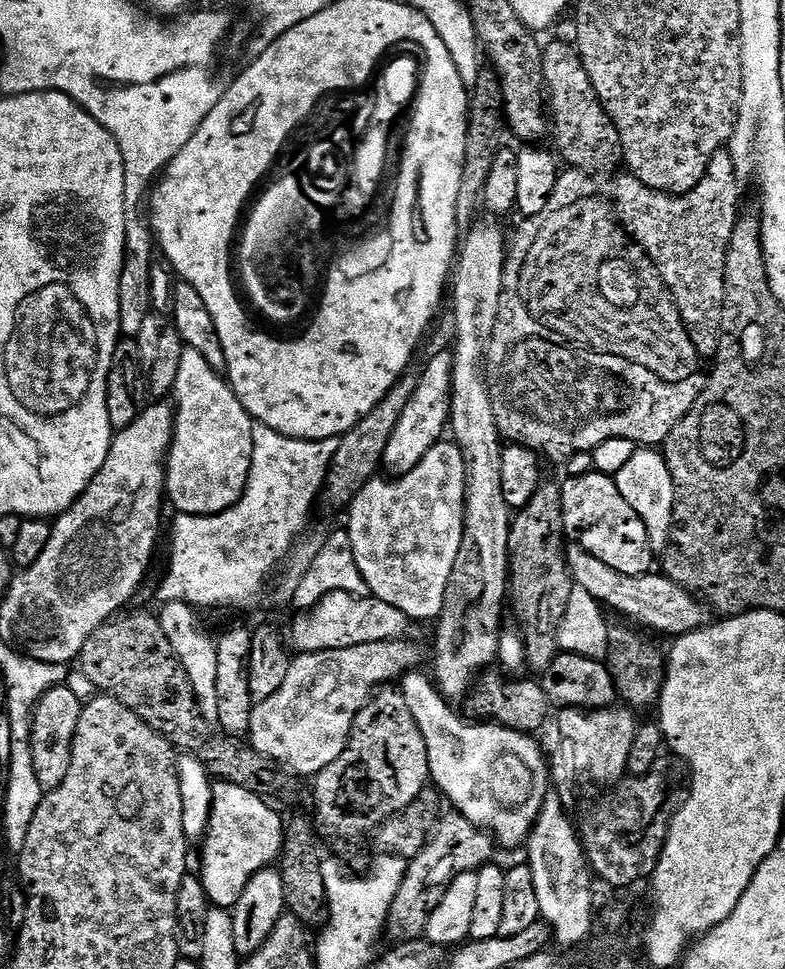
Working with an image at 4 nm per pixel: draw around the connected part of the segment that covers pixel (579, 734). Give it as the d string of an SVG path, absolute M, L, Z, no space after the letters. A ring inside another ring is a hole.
M613 706L611 708L598 708L595 710L581 710L578 708L559 709L560 736L564 741L560 744L560 757L554 760L554 784L563 801L576 792L577 776L588 784L612 784L615 780L625 779L630 750L633 749L638 720L635 720L633 709L627 706Z

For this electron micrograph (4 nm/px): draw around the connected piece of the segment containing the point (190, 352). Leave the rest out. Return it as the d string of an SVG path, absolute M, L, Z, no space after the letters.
M185 347L174 389L174 407L176 425L172 435L172 447L168 449L166 461L166 496L177 509L177 513L186 516L213 516L225 512L239 502L248 485L248 475L252 469L254 454L254 423L248 411L238 402L232 393L232 385L219 371L211 368L198 350Z

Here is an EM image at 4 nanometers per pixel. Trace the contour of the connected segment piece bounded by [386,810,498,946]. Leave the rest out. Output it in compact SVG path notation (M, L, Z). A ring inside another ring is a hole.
M455 810L449 811L449 813L449 816L448 813L441 815L440 823L437 824L436 831L433 832L428 845L413 860L407 861L408 869L405 877L402 878L397 897L390 906L386 927L387 939L392 939L393 945L408 944L411 940L423 937L430 914L438 906L438 902L442 902L448 889L446 882L442 882L442 880L446 876L458 878L458 874L454 870L456 866L466 862L466 866L475 866L479 870L485 864L493 863L495 857L493 855L498 852L495 839L484 829L474 826L474 822L470 822Z

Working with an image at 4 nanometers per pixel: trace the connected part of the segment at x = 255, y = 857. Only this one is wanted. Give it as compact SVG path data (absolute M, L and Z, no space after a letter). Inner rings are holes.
M225 780L213 783L212 813L208 819L208 831L202 841L204 853L200 856L201 864L198 875L200 881L204 883L209 901L215 907L232 910L252 877L279 861L284 846L286 820L285 817L280 817L274 809L268 808L268 804L269 801L265 797L254 794L242 786L234 786Z

